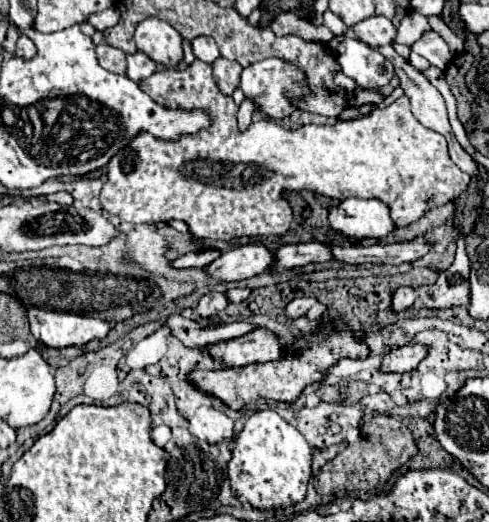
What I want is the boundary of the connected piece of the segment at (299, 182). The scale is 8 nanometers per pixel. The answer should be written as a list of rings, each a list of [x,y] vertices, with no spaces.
[[[194,60],[188,66],[180,66],[180,68],[164,68],[160,72],[154,72],[150,78],[142,80],[142,90],[146,94],[150,94],[154,98],[154,102],[158,102],[160,106],[168,108],[168,110],[202,110],[212,118],[212,124],[196,134],[182,134],[176,140],[160,140],[148,132],[138,132],[136,138],[132,138],[128,142],[128,146],[120,148],[118,154],[112,156],[112,160],[108,162],[108,182],[102,186],[102,194],[100,194],[100,204],[106,212],[120,216],[126,222],[134,222],[134,224],[160,224],[160,222],[170,222],[170,220],[182,220],[190,226],[190,230],[198,236],[198,238],[208,238],[208,240],[232,240],[232,238],[242,238],[242,236],[278,236],[284,234],[290,229],[293,221],[293,213],[290,204],[284,200],[282,192],[284,190],[316,190],[328,198],[336,198],[336,200],[346,200],[350,196],[356,198],[378,198],[382,202],[386,202],[392,210],[392,220],[396,226],[406,226],[410,222],[416,222],[428,208],[444,204],[456,196],[460,196],[466,186],[468,186],[468,176],[462,170],[456,170],[456,164],[450,160],[448,156],[448,146],[446,146],[446,138],[434,130],[428,130],[426,126],[422,126],[412,110],[410,110],[410,100],[406,96],[400,96],[396,102],[392,102],[386,108],[374,108],[370,114],[354,118],[354,120],[338,120],[334,126],[318,126],[318,124],[306,124],[300,126],[296,130],[284,130],[282,126],[278,126],[274,120],[264,118],[260,122],[252,122],[248,126],[248,130],[240,130],[238,128],[238,106],[234,102],[232,96],[224,96],[218,86],[216,80],[212,76],[212,66],[202,62],[202,60]]]

